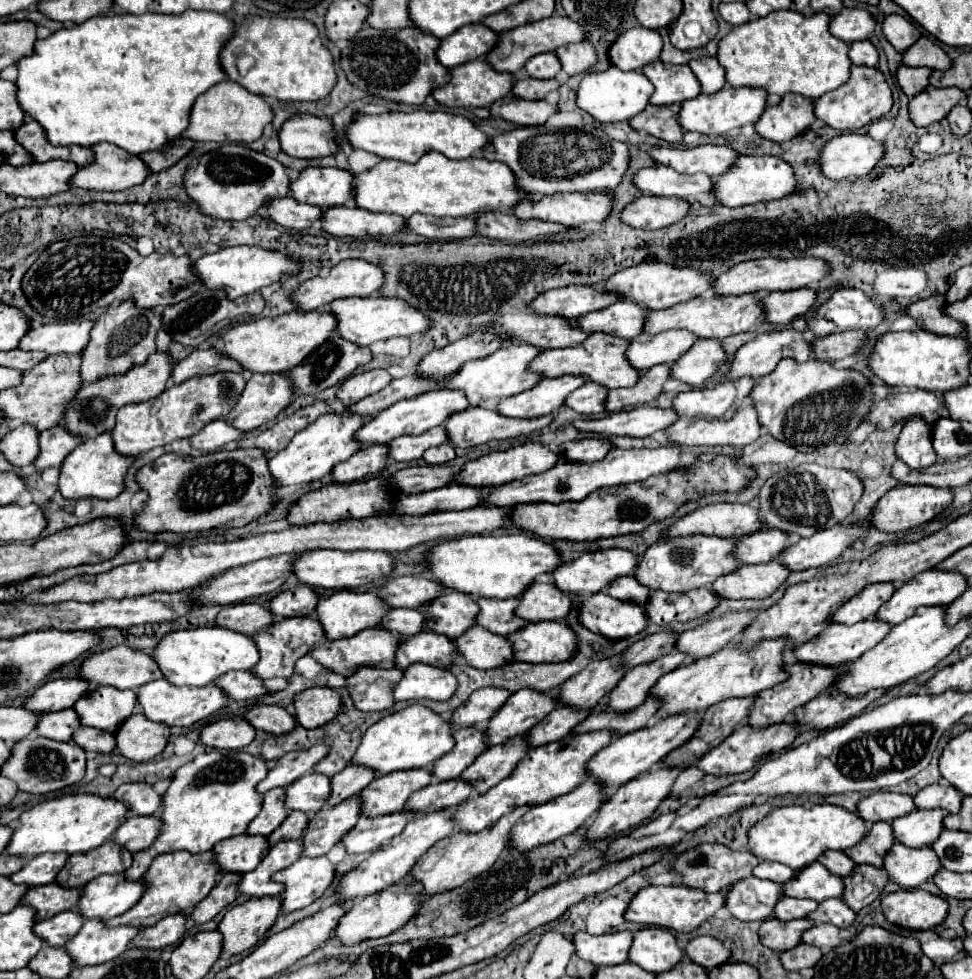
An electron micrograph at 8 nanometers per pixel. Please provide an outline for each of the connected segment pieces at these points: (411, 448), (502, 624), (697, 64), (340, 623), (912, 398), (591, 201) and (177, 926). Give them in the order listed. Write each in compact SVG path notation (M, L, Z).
M443 425L429 429L427 433L421 433L419 437L397 437L395 441L391 441L391 459L393 461L415 461L421 459L423 453L429 447L435 445L443 445L449 441L449 435L445 431Z
M477 599L475 601L479 605L479 613L475 617L475 623L491 633L497 635L509 635L515 629L523 627L527 621L519 619L513 611L517 607L517 599L503 599L503 601L495 601L495 599Z
M699 57L699 59L691 59L687 63L691 67L691 71L695 73L699 85L701 85L701 93L715 93L725 85L725 73L723 67L717 65L715 57Z
M337 591L331 597L319 599L315 619L323 625L325 637L333 641L379 625L387 609L375 593Z
M901 391L889 399L877 399L875 409L867 421L881 429L891 429L899 419L909 419L913 415L923 415L927 423L935 423L945 415L945 403L933 391Z
M555 193L543 195L539 201L521 199L513 207L517 219L539 219L577 227L581 223L601 223L613 207L613 199L605 193Z
M175 913L171 917L165 917L157 925L145 927L129 947L139 947L139 949L163 949L167 945L175 945L187 931L187 913Z

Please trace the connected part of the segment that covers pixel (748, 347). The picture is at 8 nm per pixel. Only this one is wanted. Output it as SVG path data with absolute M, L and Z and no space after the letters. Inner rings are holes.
M783 329L783 331L769 331L759 333L753 341L745 343L733 363L725 379L735 377L763 377L771 373L777 363L785 357L793 357L795 361L807 361L813 355L813 345L805 337L805 333L797 329Z

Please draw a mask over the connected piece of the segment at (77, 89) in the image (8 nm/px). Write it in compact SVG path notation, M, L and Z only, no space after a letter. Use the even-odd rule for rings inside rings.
M187 11L187 13L179 13L179 15L155 15L155 13L143 13L143 15L97 15L87 19L85 23L73 25L73 27L63 27L55 33L51 33L47 39L37 39L33 53L27 57L21 57L17 61L17 71L19 77L15 81L17 85L17 103L21 105L21 109L25 111L25 115L29 115L31 119L39 121L39 125L45 131L47 141L51 141L51 145L81 145L81 147L91 147L97 143L113 143L121 149L125 149L127 153L139 155L151 149L161 149L163 145L167 145L167 141L179 139L181 133L187 127L189 121L189 111L191 105L195 103L195 99L205 93L207 89L211 89L215 83L225 79L225 73L219 65L219 51L225 45L225 41L233 35L235 27L233 21L227 15L219 15L213 11Z

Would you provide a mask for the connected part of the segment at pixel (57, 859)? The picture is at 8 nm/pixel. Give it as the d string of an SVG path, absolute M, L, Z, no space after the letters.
M43 853L43 857L33 857L29 859L21 871L11 875L15 883L25 883L29 887L37 885L47 885L55 881L57 873L63 869L67 863L69 855L67 853Z

